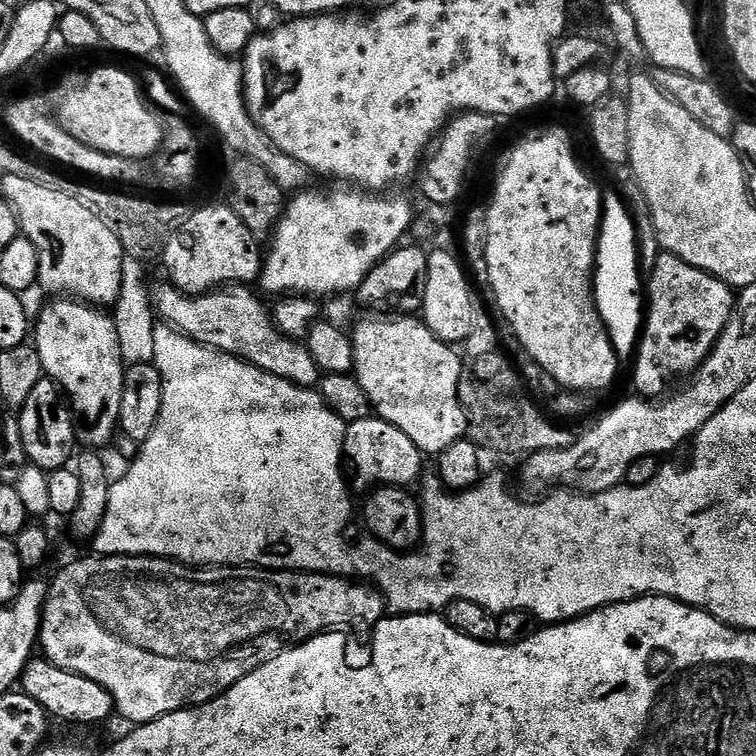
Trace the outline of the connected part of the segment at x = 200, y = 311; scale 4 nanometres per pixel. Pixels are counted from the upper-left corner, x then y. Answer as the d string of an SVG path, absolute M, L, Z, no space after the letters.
M163 282L151 289L151 303L155 315L186 334L190 339L229 352L239 360L266 370L278 378L286 378L303 388L315 389L322 379L318 362L310 354L307 343L284 336L276 329L273 313L254 293L248 284L225 284L201 296L188 296L171 282Z

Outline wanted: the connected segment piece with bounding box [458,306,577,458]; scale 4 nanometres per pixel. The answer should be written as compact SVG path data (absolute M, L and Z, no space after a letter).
M484 306L477 307L474 330L470 330L462 348L458 394L464 405L464 413L468 416L467 435L481 449L509 452L512 456L524 458L533 452L566 450L574 446L577 433L545 415L541 405L530 395L512 357L504 351L497 325L492 325Z

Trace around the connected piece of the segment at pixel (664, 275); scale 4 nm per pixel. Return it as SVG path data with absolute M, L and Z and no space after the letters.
M660 254L656 265L652 268L652 277L646 280L646 304L646 319L643 321L638 351L634 356L636 388L640 391L637 393L641 397L660 398L677 383L675 380L679 376L691 377L706 357L712 353L712 347L716 345L716 340L724 332L726 322L732 317L734 292L723 280L711 276L700 268L690 266L682 258L671 254Z

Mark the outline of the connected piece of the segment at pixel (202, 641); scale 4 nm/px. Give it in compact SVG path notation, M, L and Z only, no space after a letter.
M88 554L85 560L76 560L73 564L68 564L56 577L51 577L50 587L48 590L48 600L44 604L44 617L40 623L40 639L38 641L39 647L44 647L43 655L50 662L54 662L54 666L62 666L62 670L70 670L74 674L82 674L82 678L90 678L90 682L98 682L98 686L102 686L112 696L112 702L118 716L124 720L129 720L129 725L139 726L141 724L149 724L158 718L162 718L171 712L177 712L189 706L197 704L205 704L214 698L218 698L230 686L234 686L234 682L238 682L246 674L253 672L257 666L264 663L265 660L272 659L273 656L283 652L285 648L293 647L297 644L302 644L306 640L312 639L313 636L331 633L333 630L340 630L336 628L356 628L361 624L365 630L375 628L376 623L385 619L386 605L383 596L375 587L369 586L364 582L357 582L352 578L345 578L342 576L330 576L323 572L285 572L283 570L269 570L266 568L258 568L255 566L189 566L180 563L178 560L165 560L163 556L98 556L95 554Z

